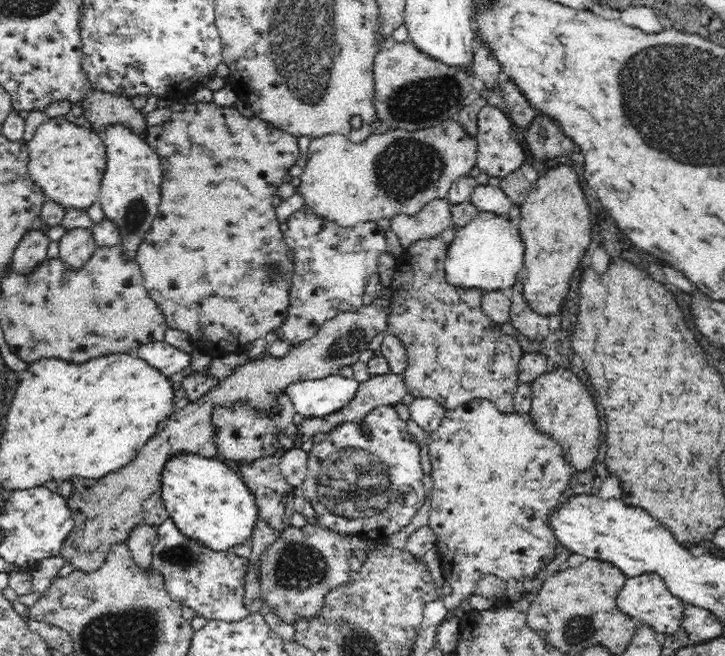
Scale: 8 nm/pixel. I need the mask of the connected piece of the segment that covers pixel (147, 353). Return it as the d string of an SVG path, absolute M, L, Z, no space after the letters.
M164 341L149 342L137 348L137 356L166 376L172 376L192 364L192 352L180 350Z

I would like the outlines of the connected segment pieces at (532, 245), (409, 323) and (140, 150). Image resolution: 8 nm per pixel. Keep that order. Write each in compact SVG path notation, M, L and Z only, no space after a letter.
M558 166L548 170L532 184L532 192L520 205L519 237L523 242L523 300L539 316L558 320L562 300L568 294L572 274L590 246L590 208L582 191L577 166Z
M438 236L414 242L396 258L394 282L390 284L391 310L387 316L387 330L388 334L398 337L406 347L407 366L402 374L403 384L414 397L433 398L445 409L454 410L458 405L473 399L486 399L494 403L499 411L514 413L514 393L520 385L518 366L524 353L522 346L514 337L500 333L500 325L491 322L481 310L480 289L464 289L446 284L446 280L443 280L446 254L446 242Z
M114 125L102 134L106 145L107 166L102 176L99 201L106 220L114 223L122 242L121 256L126 261L136 261L137 250L149 233L152 221L157 216L160 199L159 184L163 170L155 150L143 140L143 134L131 133L127 126Z

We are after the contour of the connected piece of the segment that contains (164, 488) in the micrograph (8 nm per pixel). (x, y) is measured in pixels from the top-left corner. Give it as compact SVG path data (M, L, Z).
M184 451L166 460L161 477L161 500L182 534L213 550L233 549L252 539L258 505L240 473L216 459Z

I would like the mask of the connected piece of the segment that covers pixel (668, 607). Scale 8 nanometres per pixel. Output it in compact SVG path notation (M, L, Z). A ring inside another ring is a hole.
M645 573L633 578L627 578L626 583L615 603L620 613L632 618L638 624L650 625L661 637L681 629L682 614L685 605L667 590L666 584L656 573Z

